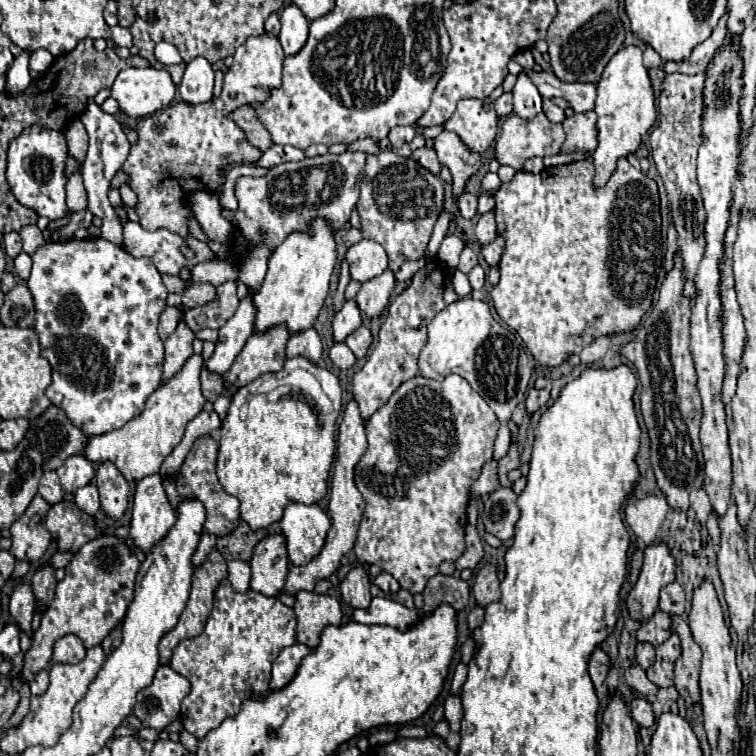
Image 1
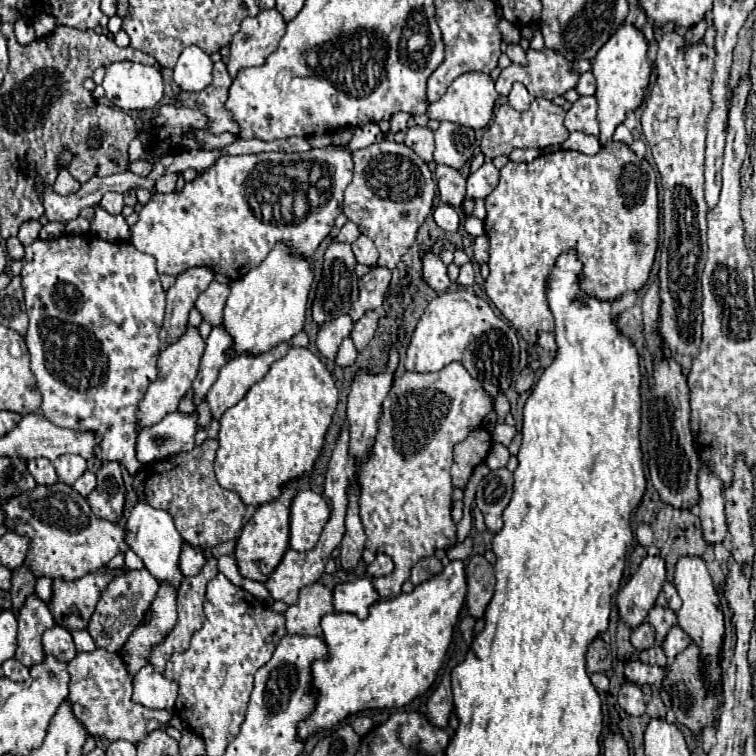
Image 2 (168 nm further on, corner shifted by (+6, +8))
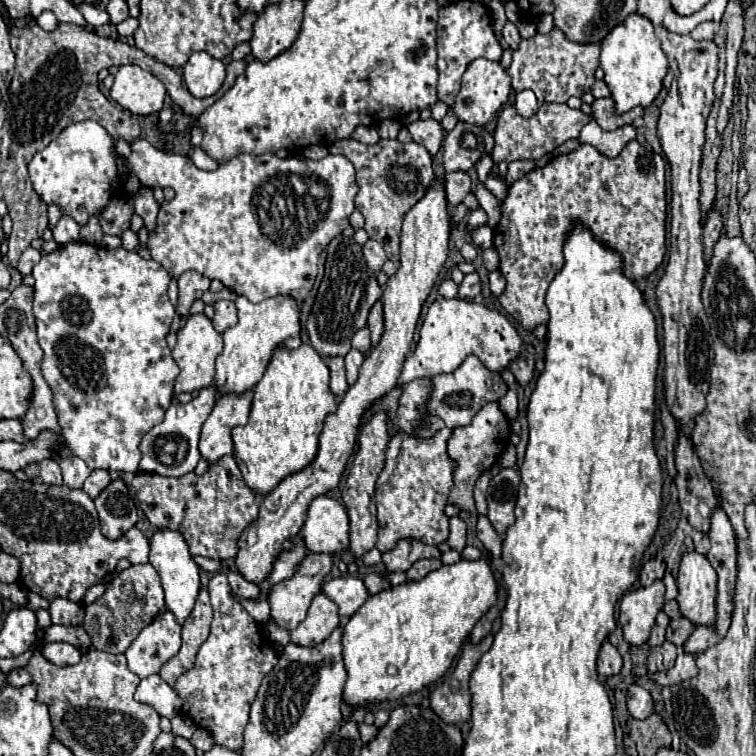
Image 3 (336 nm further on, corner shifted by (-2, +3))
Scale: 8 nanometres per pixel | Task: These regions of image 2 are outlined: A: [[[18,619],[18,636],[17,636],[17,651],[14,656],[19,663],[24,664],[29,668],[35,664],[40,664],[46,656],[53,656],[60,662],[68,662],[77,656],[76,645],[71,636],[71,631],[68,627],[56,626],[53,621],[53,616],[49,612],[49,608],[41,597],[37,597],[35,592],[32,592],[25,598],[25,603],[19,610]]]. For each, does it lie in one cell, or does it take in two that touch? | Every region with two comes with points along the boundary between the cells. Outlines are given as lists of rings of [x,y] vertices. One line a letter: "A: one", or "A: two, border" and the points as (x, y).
A: two, border (54, 625), (49, 627), (41, 637), (41, 647), (46, 655)

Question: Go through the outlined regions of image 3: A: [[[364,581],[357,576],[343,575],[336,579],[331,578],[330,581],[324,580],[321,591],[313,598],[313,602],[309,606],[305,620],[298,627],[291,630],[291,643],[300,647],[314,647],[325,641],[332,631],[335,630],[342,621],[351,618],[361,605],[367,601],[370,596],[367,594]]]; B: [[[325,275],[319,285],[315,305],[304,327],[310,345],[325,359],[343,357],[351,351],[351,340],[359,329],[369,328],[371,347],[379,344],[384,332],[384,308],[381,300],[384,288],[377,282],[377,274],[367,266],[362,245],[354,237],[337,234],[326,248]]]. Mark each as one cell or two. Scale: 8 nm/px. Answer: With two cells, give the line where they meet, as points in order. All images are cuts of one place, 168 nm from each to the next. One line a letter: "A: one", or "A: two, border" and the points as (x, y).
A: two, border (320, 592), (337, 607), (337, 614), (341, 621)
B: two, border (380, 299), (368, 310), (368, 327)

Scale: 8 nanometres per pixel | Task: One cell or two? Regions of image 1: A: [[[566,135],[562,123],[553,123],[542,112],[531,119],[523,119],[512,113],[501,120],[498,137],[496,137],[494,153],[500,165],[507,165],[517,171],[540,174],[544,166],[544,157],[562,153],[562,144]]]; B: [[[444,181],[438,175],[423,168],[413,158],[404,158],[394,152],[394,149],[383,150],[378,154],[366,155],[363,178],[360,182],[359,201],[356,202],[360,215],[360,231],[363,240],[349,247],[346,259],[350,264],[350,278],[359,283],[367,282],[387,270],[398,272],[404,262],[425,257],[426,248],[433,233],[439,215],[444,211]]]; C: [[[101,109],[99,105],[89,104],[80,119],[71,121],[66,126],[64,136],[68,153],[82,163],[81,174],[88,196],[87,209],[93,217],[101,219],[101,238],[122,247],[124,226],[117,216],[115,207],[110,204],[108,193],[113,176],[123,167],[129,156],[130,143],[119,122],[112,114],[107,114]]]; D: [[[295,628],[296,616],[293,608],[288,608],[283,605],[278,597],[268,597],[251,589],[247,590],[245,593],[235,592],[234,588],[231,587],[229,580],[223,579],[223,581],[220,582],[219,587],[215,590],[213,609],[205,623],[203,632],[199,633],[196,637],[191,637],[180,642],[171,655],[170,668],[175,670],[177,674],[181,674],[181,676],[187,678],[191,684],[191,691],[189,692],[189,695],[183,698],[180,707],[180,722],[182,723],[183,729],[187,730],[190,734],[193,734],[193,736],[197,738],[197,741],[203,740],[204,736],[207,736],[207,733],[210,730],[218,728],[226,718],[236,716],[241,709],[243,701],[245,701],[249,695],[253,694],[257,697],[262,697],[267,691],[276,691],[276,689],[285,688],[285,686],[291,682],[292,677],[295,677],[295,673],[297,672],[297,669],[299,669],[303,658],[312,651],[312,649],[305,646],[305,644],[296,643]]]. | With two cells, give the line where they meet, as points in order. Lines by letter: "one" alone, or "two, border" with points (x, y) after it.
A: two, border (543, 157), (530, 157), (522, 165), (523, 170)
B: two, border (364, 239), (374, 239), (384, 249), (388, 266)
C: two, border (80, 118), (87, 135), (87, 148), (82, 163)
D: two, border (295, 643), (285, 647), (274, 658), (271, 664), (269, 690)

